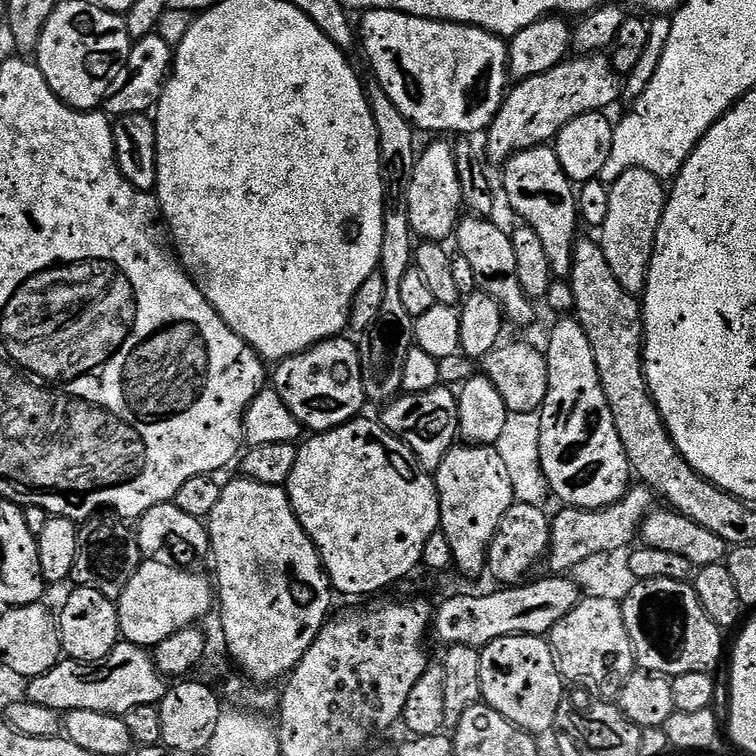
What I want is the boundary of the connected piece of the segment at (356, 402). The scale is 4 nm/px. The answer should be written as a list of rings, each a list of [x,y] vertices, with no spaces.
[[[344,339],[318,342],[304,352],[279,361],[275,365],[276,373],[273,376],[271,373],[271,387],[290,406],[290,414],[298,418],[301,429],[309,433],[329,432],[348,420],[357,419],[366,405],[360,349]]]

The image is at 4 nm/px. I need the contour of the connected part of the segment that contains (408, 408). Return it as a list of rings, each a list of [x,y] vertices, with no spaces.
[[[437,386],[421,392],[404,392],[391,401],[379,413],[378,419],[384,429],[393,432],[418,458],[427,472],[435,474],[446,454],[457,443],[460,434],[460,415],[458,414],[457,393],[445,386]]]

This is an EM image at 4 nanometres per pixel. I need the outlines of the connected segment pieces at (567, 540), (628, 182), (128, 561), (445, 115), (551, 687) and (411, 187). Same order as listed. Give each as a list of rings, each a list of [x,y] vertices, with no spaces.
[[[643,486],[629,487],[623,500],[605,508],[570,508],[561,507],[557,516],[551,517],[552,545],[548,548],[546,564],[556,574],[573,570],[577,564],[594,555],[606,555],[608,551],[628,548],[637,539],[641,524],[653,511],[654,493]]]
[[[641,168],[626,170],[609,187],[610,211],[606,214],[604,227],[599,229],[598,243],[614,270],[614,278],[633,294],[643,293],[648,281],[648,267],[656,245],[658,226],[662,222],[666,184],[661,177]]]
[[[93,518],[79,525],[77,557],[74,558],[71,579],[76,580],[79,587],[98,590],[98,594],[116,602],[126,590],[130,578],[134,578],[140,569],[142,557],[133,529],[127,523],[116,518],[100,519]]]
[[[369,8],[358,20],[358,40],[364,44],[368,64],[372,67],[375,83],[390,94],[390,102],[402,110],[402,114],[421,133],[448,134],[460,132],[465,137],[475,137],[475,132],[487,133],[494,122],[504,97],[510,88],[508,74],[508,45],[501,37],[485,28],[469,24],[451,24],[445,20],[427,20],[394,10]]]
[[[503,636],[479,649],[481,697],[523,732],[551,733],[558,706],[565,700],[566,681],[556,665],[552,645],[544,636]]]
[[[436,138],[432,145],[429,146],[428,149],[421,151],[416,158],[416,165],[414,166],[414,170],[412,171],[412,177],[410,178],[410,182],[408,183],[408,189],[406,190],[406,206],[410,210],[410,226],[412,227],[412,235],[413,237],[419,238],[424,242],[444,242],[455,233],[457,224],[460,223],[462,219],[462,209],[464,208],[464,199],[462,198],[462,186],[458,182],[458,162],[456,161],[456,149],[453,147],[451,143],[447,144],[447,139],[444,138]]]

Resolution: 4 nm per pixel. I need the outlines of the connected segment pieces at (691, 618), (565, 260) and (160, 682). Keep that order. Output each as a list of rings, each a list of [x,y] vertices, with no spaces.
[[[670,578],[637,580],[629,596],[622,601],[622,607],[637,669],[657,672],[669,678],[678,674],[717,671],[716,663],[724,652],[724,640],[720,637],[723,636],[722,630],[708,617],[706,610],[702,610],[702,602],[698,602],[698,594],[691,583]]]
[[[541,146],[539,148],[523,148],[514,153],[503,165],[504,171],[504,196],[508,204],[521,216],[523,223],[538,234],[542,247],[546,250],[546,258],[550,258],[550,270],[553,277],[568,278],[572,274],[572,251],[578,239],[576,224],[578,225],[578,209],[576,207],[577,189],[568,175],[562,170],[562,162],[558,162],[555,147]]]
[[[117,642],[114,650],[110,650],[110,654],[104,660],[93,664],[87,664],[81,660],[61,659],[60,663],[46,670],[46,674],[31,677],[27,684],[26,698],[30,702],[38,702],[38,706],[50,706],[50,710],[61,714],[74,710],[98,710],[98,714],[110,714],[121,718],[130,710],[134,710],[134,706],[159,705],[166,691],[166,677],[156,669],[151,651],[141,648],[139,644],[127,642]]]

